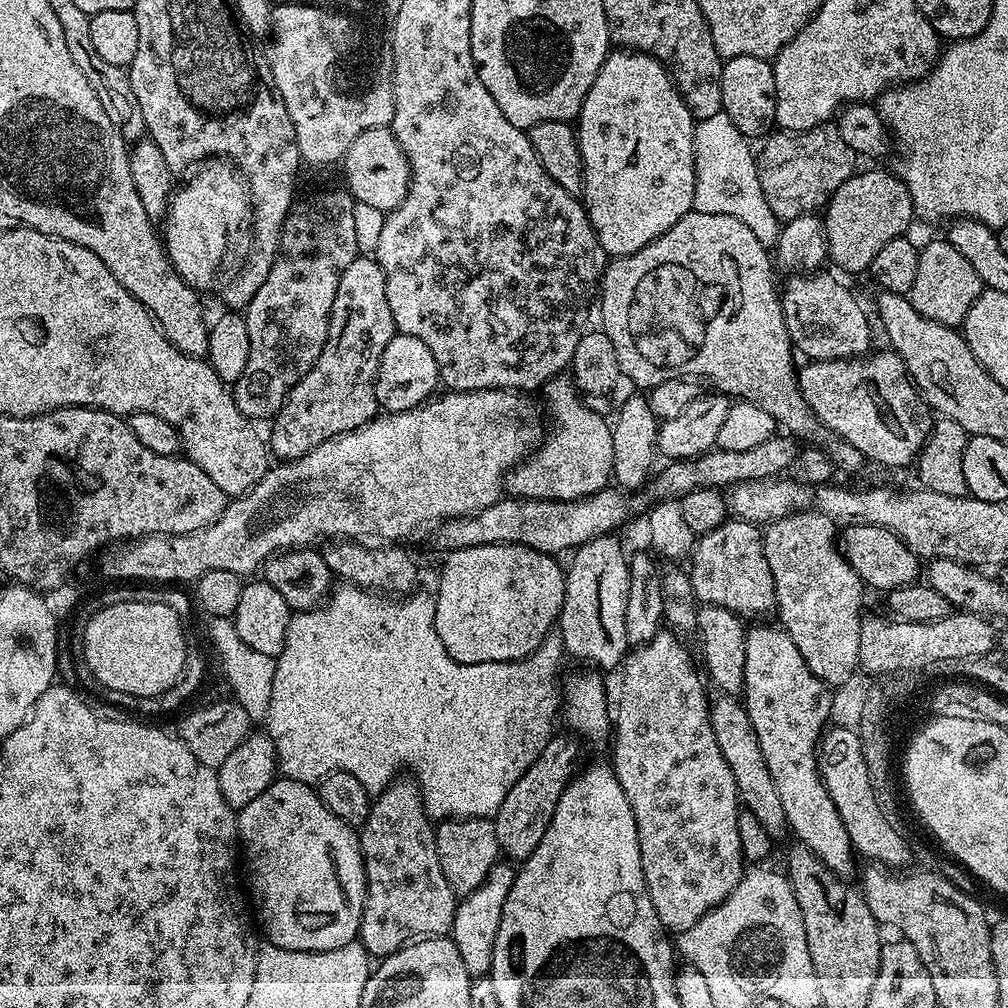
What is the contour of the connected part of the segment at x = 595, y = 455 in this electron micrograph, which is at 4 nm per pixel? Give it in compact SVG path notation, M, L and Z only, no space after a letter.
M553 375L543 385L543 392L548 399L547 415L548 412L552 415L556 429L553 432L551 429L540 447L508 473L507 491L513 497L526 500L580 500L609 487L613 479L613 425L588 408L567 375Z

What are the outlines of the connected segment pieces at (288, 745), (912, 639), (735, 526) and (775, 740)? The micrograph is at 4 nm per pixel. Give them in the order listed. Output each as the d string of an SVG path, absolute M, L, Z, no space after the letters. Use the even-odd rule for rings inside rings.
M347 582L333 587L329 597L311 612L297 612L289 619L286 630L286 642L280 655L275 657L274 691L270 694L270 710L266 721L266 734L274 742L276 763L281 777L297 780L309 786L319 785L329 772L354 774L370 794L379 794L401 775L403 768L409 768L416 784L420 788L420 797L424 809L433 821L465 820L466 818L495 817L502 798L510 794L510 786L530 770L534 758L542 754L546 742L554 735L552 719L558 716L558 680L556 684L556 659L562 656L562 641L559 635L549 635L548 639L532 652L525 660L510 662L478 662L477 664L459 664L450 658L442 638L434 630L434 610L436 601L421 590L413 591L403 598L393 598L388 594L373 592L366 588L357 588Z
M953 611L952 615L942 618L938 622L922 622L915 624L909 620L889 618L884 616L872 616L861 619L860 622L860 663L859 667L864 668L876 678L891 676L895 673L916 674L919 668L931 669L933 666L946 662L950 658L970 658L971 656L989 655L997 647L998 636L987 624L983 615L975 612Z
M729 518L722 526L697 539L691 553L692 589L700 604L713 604L730 610L735 616L764 618L776 607L774 574L766 562L764 537L757 525L739 518Z
M760 622L757 628L749 627L747 629L748 637L746 638L746 678L744 679L744 691L742 693L742 703L746 711L750 714L750 722L754 722L754 734L758 734L758 746L762 746L762 758L766 758L766 766L770 766L770 778L774 778L774 786L778 789L778 798L782 798L782 810L786 810L786 822L788 823L791 835L796 835L795 839L799 843L804 844L819 858L824 867L829 868L836 876L848 878L848 875L856 868L858 863L857 857L854 855L854 849L850 842L850 834L846 834L846 826L842 826L842 818L838 814L838 806L834 806L834 798L830 798L830 794L826 790L826 786L820 777L820 762L818 759L818 745L821 736L824 735L829 727L828 715L832 712L832 696L829 685L821 682L816 675L810 670L810 666L806 666L806 662L802 658L802 654L798 654L798 646L794 646L794 642L790 638L790 634L775 623L764 624L768 622Z

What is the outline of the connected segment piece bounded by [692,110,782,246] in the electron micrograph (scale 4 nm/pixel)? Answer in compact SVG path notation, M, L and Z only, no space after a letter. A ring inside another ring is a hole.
M723 110L714 114L714 118L706 118L697 123L694 134L696 181L692 206L702 214L726 214L738 218L738 222L743 222L745 226L750 226L750 230L754 230L754 238L758 238L758 242L772 246L780 237L782 222L774 214L774 210L770 210L766 194L762 194L754 148L748 144L751 144L749 137L740 133L738 126L730 122Z

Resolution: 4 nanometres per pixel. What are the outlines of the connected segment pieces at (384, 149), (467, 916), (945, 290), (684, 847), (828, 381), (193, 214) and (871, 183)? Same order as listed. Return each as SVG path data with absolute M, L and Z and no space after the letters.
M391 127L362 130L354 142L350 142L350 150L344 155L342 169L347 191L352 193L357 204L375 206L385 214L398 207L406 198L408 183L412 181L412 167L408 164L402 146L394 138Z
M498 862L486 874L486 882L457 903L450 938L458 946L458 954L466 965L466 974L473 978L487 976L494 962L494 938L498 938L498 926L502 922L502 906L506 906L506 894L514 886L517 869L508 862Z
M947 239L932 240L920 248L918 258L918 275L914 278L914 286L910 299L914 310L922 314L922 318L945 324L947 328L963 325L970 306L985 291L983 282L978 278L974 266L962 258L962 254Z
M662 630L648 644L633 647L625 655L622 661L624 673L620 676L620 705L614 708L614 740L616 745L612 748L610 763L622 790L626 790L626 798L630 798L630 810L634 810L634 822L638 826L638 846L642 854L642 874L646 878L646 886L650 894L650 902L654 902L654 910L660 919L660 925L669 933L679 934L690 930L710 910L714 910L726 897L738 886L738 882L744 877L746 871L746 859L742 846L739 844L738 836L738 797L736 794L736 783L730 774L730 768L715 741L713 727L709 722L710 703L708 693L704 690L702 672L692 661L688 648L683 644L681 637L671 630Z
M891 350L875 352L851 360L813 360L805 363L805 368L801 367L798 372L800 393L817 418L831 432L838 433L843 440L850 442L854 450L863 454L865 461L872 463L873 460L884 468L904 468L907 464L909 467L920 455L928 435L932 433L934 413L920 397L898 353Z
M209 159L192 174L184 188L177 187L172 193L168 215L162 221L162 243L168 261L176 267L176 273L184 283L190 288L203 290L211 286L220 268L220 259L228 248L228 231L232 224L249 215L250 196L237 169L223 159Z
M884 170L862 172L853 173L834 192L822 212L829 261L854 274L865 273L883 246L905 235L916 218L913 198L899 175Z

